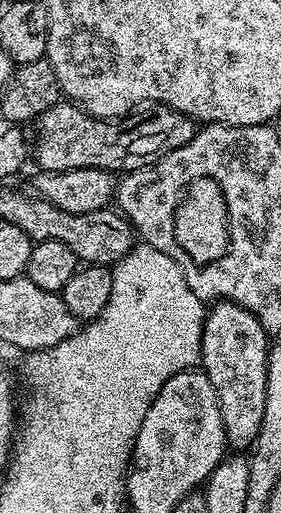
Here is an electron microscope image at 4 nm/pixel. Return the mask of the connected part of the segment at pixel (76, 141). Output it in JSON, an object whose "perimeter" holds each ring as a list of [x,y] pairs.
{"perimeter":[[[60,101],[40,115],[39,132],[33,135],[33,159],[45,171],[73,169],[105,169],[112,173],[126,173],[148,167],[172,149],[181,149],[194,137],[196,120],[174,111],[171,107],[151,105],[130,117],[118,121],[95,119],[82,107],[70,101]]]}

